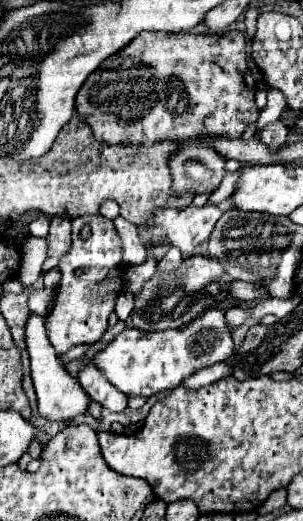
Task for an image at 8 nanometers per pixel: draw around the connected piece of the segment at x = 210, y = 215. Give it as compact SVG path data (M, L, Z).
M206 204L202 208L188 206L182 210L160 208L148 228L140 228L140 236L144 244L150 244L154 242L154 228L164 228L170 244L180 248L180 252L190 254L208 240L220 214L220 208L214 204Z

